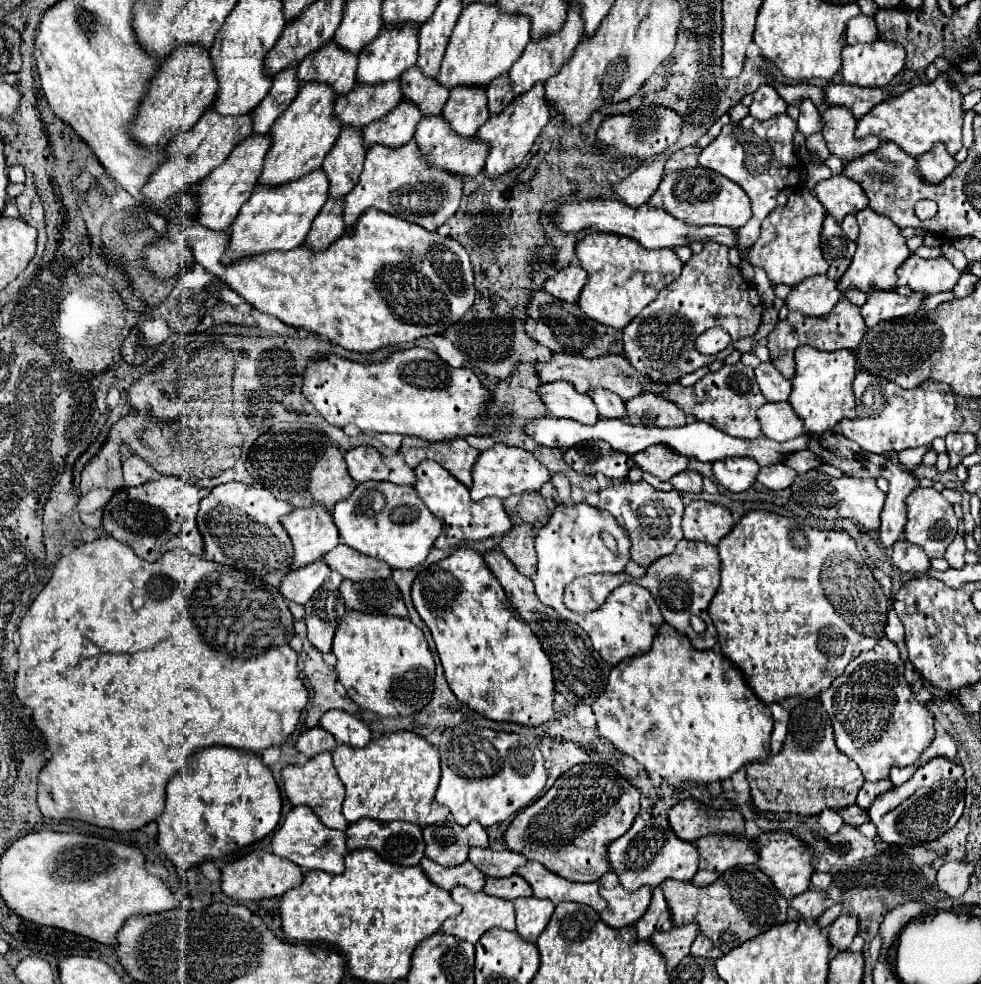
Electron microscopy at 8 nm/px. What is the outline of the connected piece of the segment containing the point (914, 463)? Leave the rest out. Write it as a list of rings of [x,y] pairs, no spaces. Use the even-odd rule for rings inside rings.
[[[928,445],[899,451],[898,452],[899,461],[909,470],[914,470],[919,466],[923,456],[930,448],[931,445]]]

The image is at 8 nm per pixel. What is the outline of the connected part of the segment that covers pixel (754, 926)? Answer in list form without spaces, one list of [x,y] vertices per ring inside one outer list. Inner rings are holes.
[[[756,866],[732,868],[732,872],[724,872],[716,884],[708,888],[696,888],[690,882],[666,880],[660,884],[664,898],[668,900],[672,924],[698,924],[700,932],[712,940],[722,952],[730,952],[750,938],[770,930],[772,926],[784,924],[788,914],[788,902],[776,892],[774,884],[760,872]]]

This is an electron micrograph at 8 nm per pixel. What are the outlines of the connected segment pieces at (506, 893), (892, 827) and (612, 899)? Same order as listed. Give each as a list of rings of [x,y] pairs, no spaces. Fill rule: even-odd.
[[[516,874],[504,880],[486,878],[486,886],[482,892],[488,896],[502,898],[502,900],[516,900],[516,898],[532,896],[532,888],[528,888],[528,884],[524,884],[524,880],[520,880],[520,876]]]
[[[930,760],[924,768],[918,768],[912,780],[908,780],[902,788],[912,788],[910,794],[890,808],[890,796],[878,796],[872,804],[874,812],[870,810],[868,816],[876,824],[878,838],[886,844],[926,844],[948,832],[964,810],[964,770],[952,760]]]
[[[614,886],[610,890],[602,888],[600,896],[608,902],[606,914],[600,912],[600,918],[610,928],[624,928],[636,924],[640,916],[644,916],[648,904],[650,904],[648,888],[644,892],[624,892],[624,888]]]

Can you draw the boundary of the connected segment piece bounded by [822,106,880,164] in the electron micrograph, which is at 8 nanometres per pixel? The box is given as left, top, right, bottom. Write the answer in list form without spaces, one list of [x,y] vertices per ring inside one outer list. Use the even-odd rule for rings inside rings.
[[[830,106],[822,112],[822,120],[824,120],[822,136],[826,140],[826,146],[844,164],[868,152],[874,152],[880,146],[880,140],[876,140],[876,136],[866,136],[864,140],[854,138],[856,118],[852,116],[852,112],[848,112],[848,108]]]

